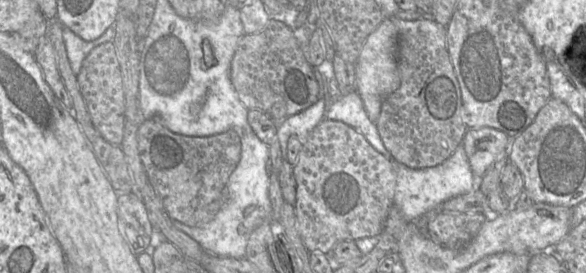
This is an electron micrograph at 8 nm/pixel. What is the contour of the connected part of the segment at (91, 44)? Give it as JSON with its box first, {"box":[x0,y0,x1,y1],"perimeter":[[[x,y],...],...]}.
{"box":[63,26,115,76],"perimeter":[[[109,26],[107,30],[93,41],[85,41],[77,36],[69,28],[63,29],[63,39],[67,51],[67,56],[73,73],[77,76],[81,71],[83,61],[88,54],[100,44],[112,41],[115,34],[115,28]]]}

